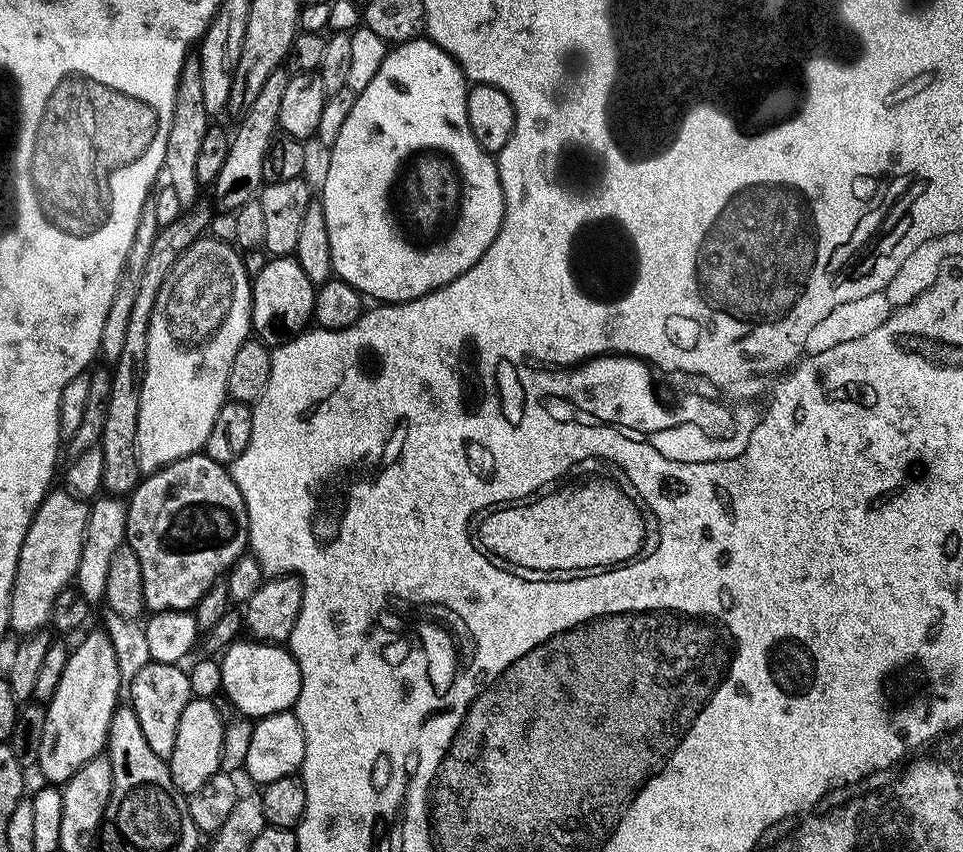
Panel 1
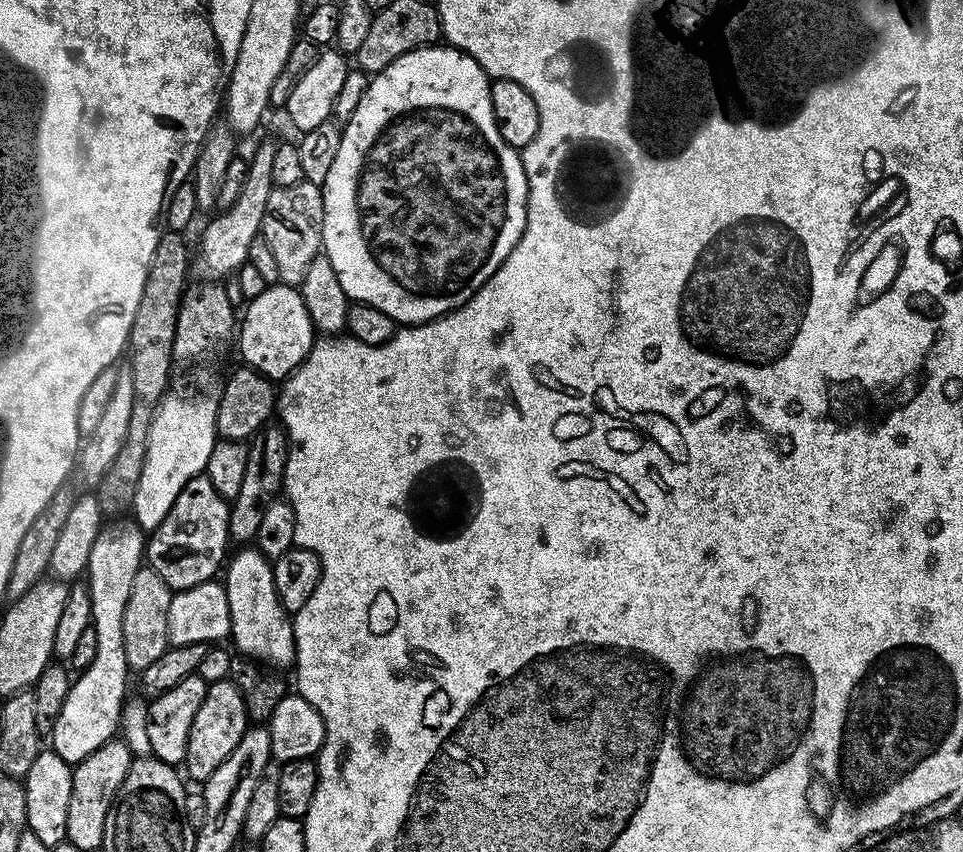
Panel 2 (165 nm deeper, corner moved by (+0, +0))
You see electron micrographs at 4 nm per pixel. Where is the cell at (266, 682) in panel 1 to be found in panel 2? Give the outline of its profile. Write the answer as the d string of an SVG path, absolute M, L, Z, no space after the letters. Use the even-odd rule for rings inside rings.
M244 546L237 552L240 553L233 560L231 557L227 561L228 577L222 580L226 598L230 602L231 643L236 643L237 653L245 652L248 655L245 657L261 665L284 670L287 664L289 667L296 659L296 639L292 629L293 617L282 606L274 586L272 564L255 546Z

